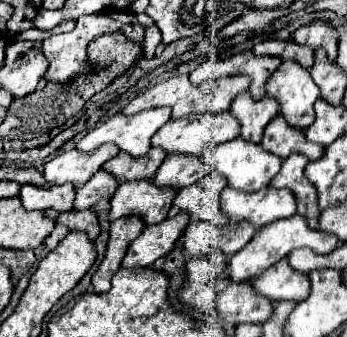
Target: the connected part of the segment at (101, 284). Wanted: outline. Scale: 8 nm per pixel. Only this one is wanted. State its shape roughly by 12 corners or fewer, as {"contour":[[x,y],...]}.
{"contour":[[138,216],[112,222],[106,258],[92,276],[108,292],[130,242],[144,230]]}

